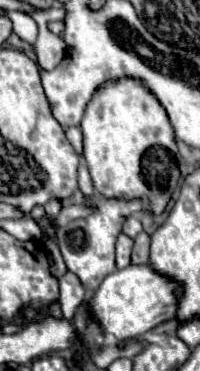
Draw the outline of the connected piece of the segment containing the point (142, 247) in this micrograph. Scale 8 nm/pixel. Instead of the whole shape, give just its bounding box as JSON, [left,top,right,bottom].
[132,232,150,264]

